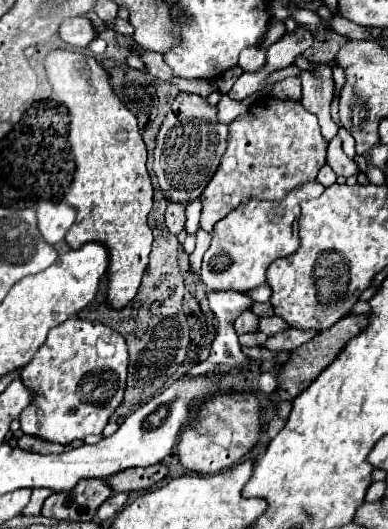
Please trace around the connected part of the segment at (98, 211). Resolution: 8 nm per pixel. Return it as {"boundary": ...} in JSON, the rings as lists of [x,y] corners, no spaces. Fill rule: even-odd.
{"boundary":[[[53,50],[45,58],[45,70],[53,92],[71,114],[69,142],[77,170],[73,184],[65,194],[65,202],[77,210],[77,218],[75,226],[69,228],[65,242],[73,250],[87,242],[99,242],[107,248],[107,304],[113,310],[123,310],[123,306],[137,296],[153,242],[151,228],[147,226],[153,186],[145,168],[145,142],[137,128],[137,118],[117,98],[107,72],[93,56]],[[119,130],[127,130],[125,140],[117,138]]]}

